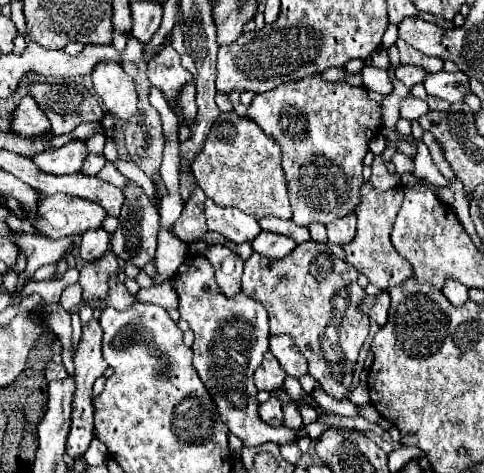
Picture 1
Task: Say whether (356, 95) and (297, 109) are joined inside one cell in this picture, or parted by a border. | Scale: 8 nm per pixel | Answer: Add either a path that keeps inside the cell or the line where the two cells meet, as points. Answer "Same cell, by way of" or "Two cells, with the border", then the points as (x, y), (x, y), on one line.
Same cell, by way of (340, 94), (334, 98)

